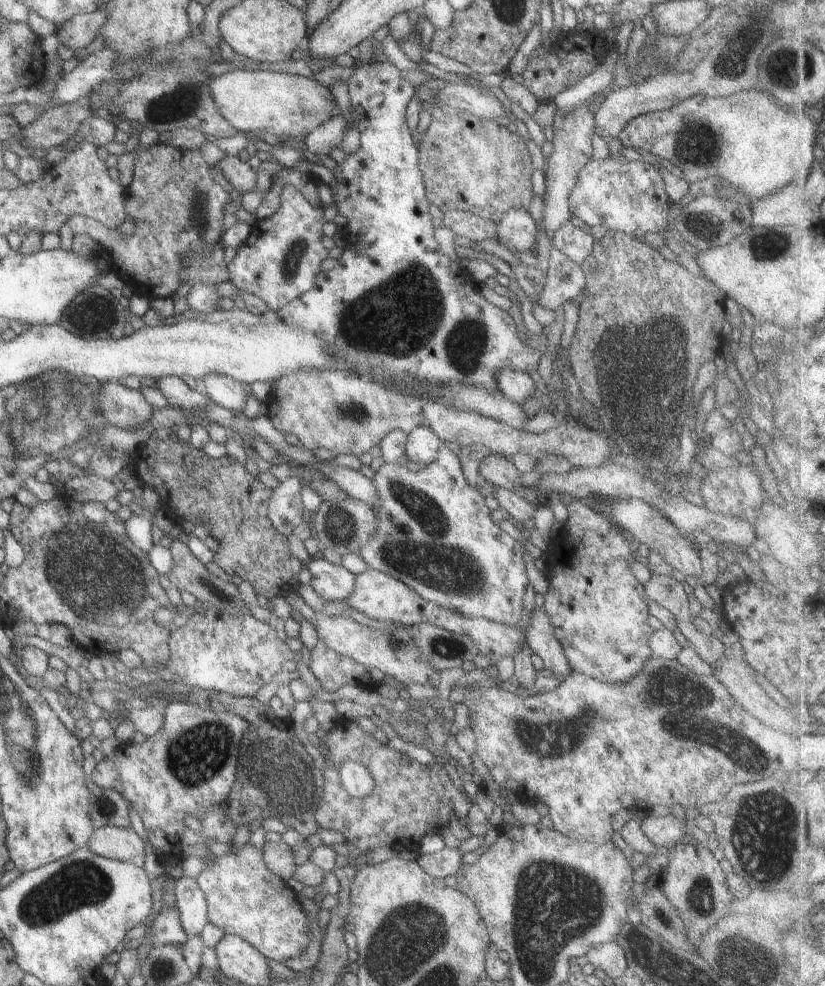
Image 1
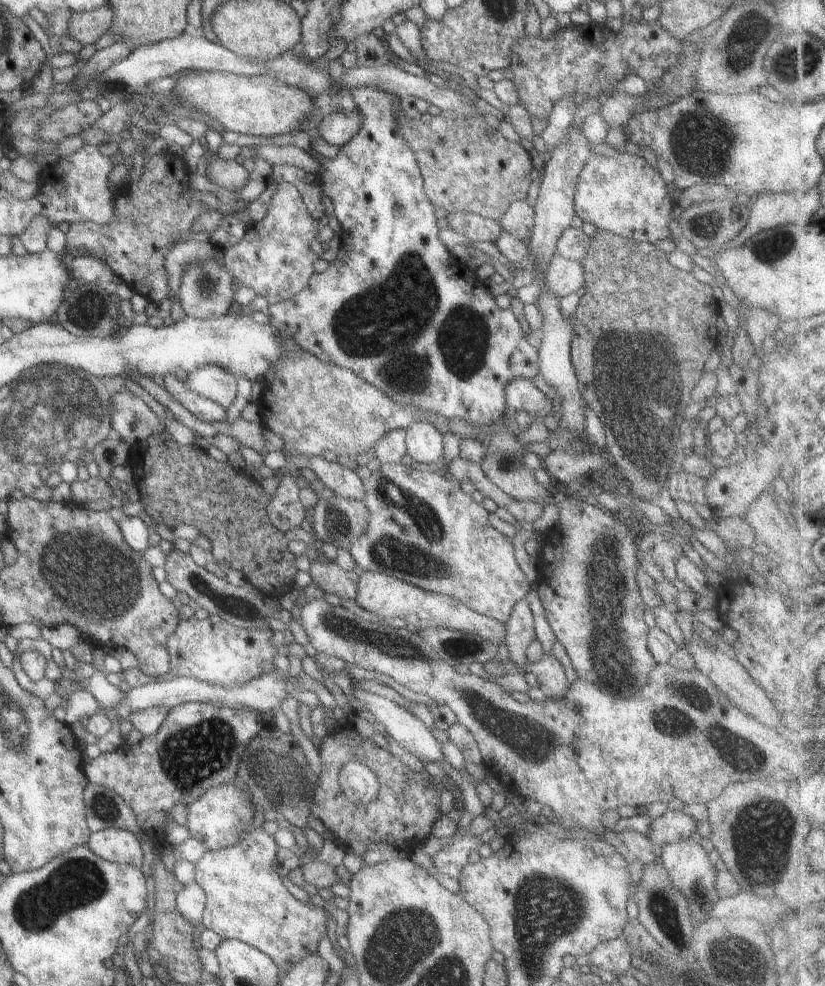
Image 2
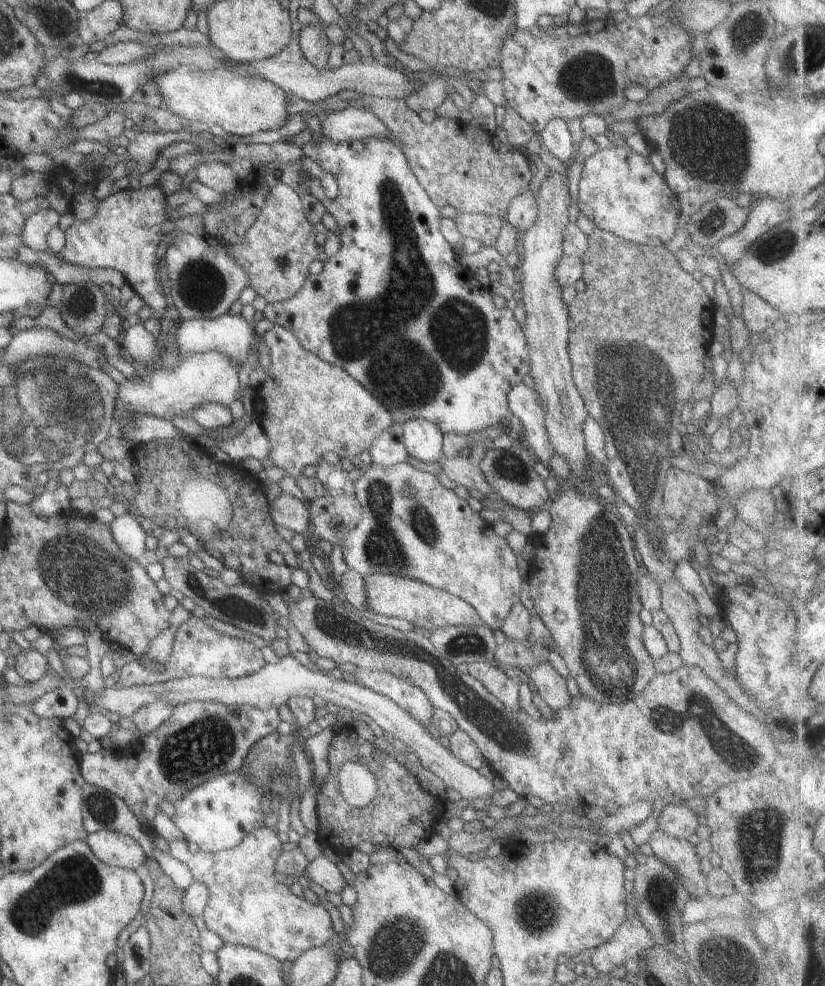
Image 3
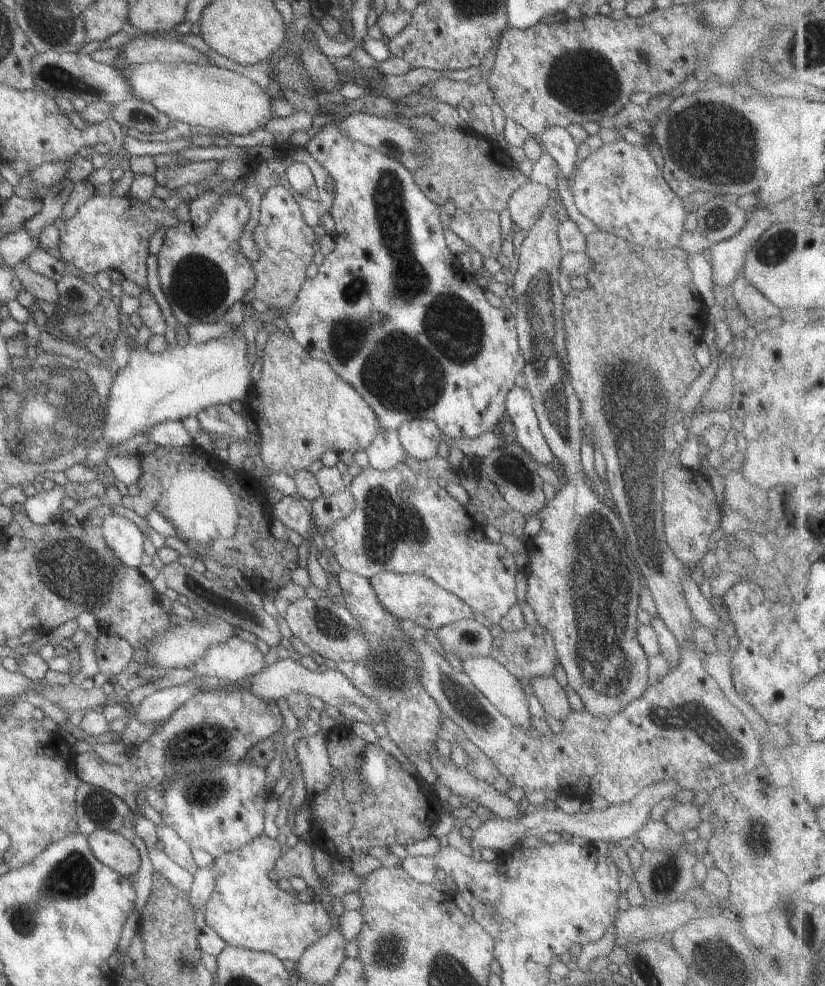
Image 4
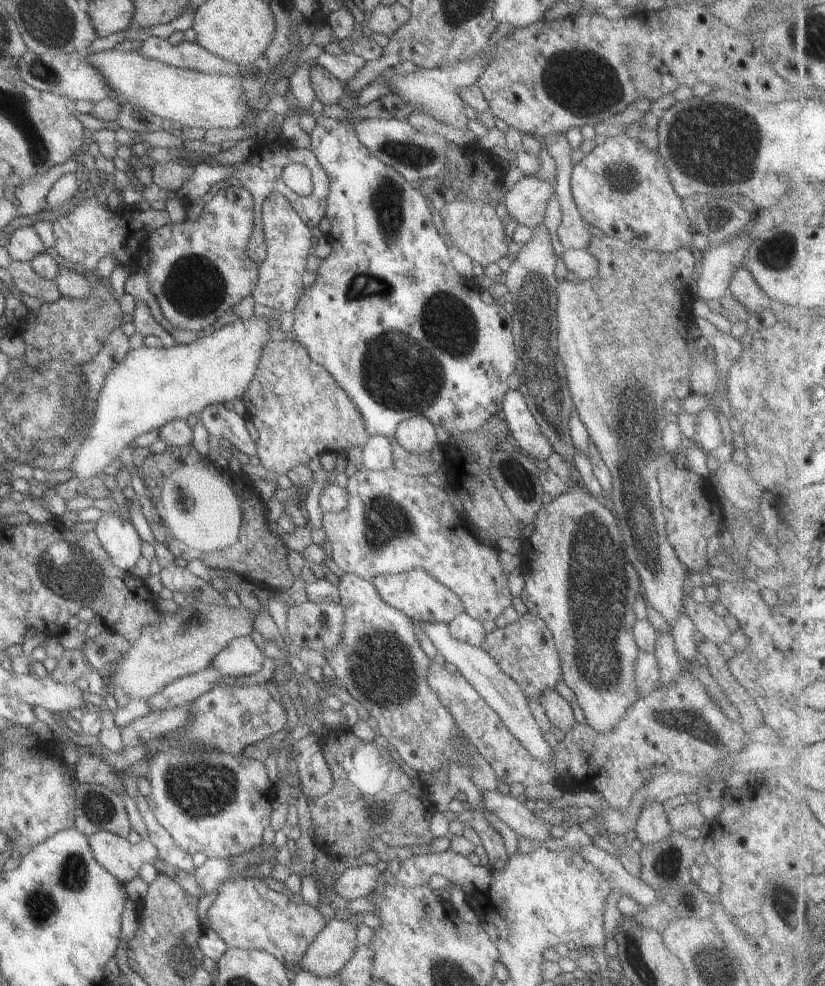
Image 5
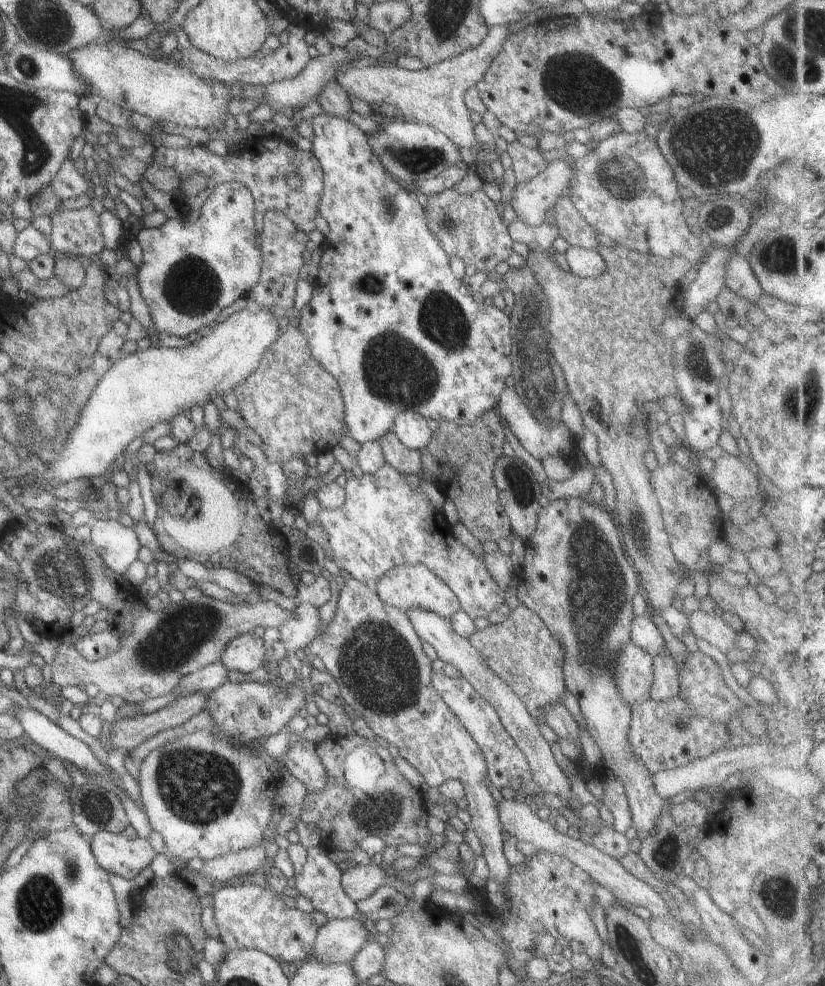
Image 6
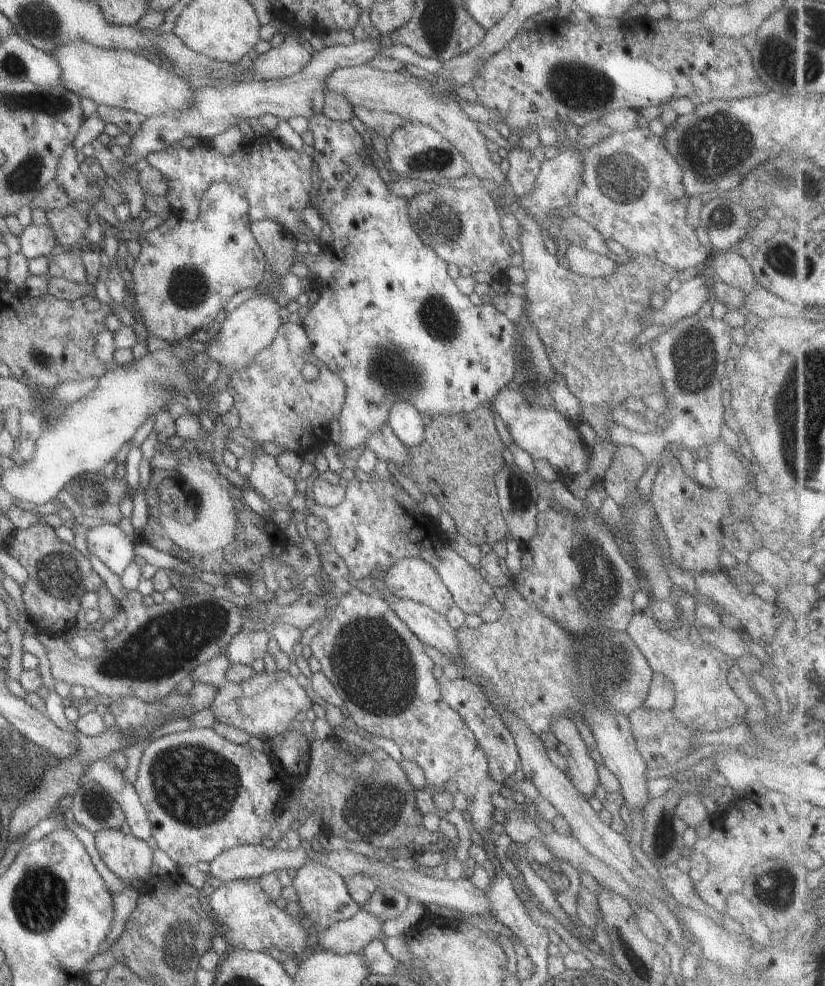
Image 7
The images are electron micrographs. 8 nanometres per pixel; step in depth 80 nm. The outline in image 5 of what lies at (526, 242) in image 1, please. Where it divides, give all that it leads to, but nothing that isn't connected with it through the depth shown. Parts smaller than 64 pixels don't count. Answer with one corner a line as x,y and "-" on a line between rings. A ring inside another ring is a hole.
535,175
521,177
509,188
502,201
508,217
522,226
539,226
547,203
553,196
554,186
551,182
552,180
541,180

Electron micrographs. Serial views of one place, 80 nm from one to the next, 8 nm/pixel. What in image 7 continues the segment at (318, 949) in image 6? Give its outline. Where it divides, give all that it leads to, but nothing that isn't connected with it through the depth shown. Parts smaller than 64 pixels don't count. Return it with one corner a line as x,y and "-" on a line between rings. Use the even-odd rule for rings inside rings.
360,908
351,918
325,928
319,934
315,948
335,954
360,952
371,940
379,938
381,923
379,918

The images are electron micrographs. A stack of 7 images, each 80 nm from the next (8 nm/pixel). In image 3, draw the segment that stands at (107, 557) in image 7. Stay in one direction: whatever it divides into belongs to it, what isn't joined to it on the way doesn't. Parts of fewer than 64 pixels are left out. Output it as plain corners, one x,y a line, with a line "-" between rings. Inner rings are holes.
133,514
117,516
108,524
113,540
118,544
118,547
129,558
136,561
147,558
143,546
143,540
145,540
146,535
139,526
140,525

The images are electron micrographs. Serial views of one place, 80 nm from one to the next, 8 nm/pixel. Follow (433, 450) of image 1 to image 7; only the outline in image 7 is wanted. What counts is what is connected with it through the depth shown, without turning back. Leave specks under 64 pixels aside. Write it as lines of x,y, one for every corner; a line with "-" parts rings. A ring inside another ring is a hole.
393,402
385,422
393,436
404,446
414,446
423,440
421,414
407,402

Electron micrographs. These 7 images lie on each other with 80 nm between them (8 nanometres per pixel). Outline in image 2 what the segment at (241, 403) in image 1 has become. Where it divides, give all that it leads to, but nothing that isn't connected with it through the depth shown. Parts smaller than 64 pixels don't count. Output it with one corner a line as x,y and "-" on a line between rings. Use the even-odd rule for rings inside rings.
204,364
193,372
182,375
185,377
182,385
187,390
216,402
224,409
233,402
237,378
229,371
212,364

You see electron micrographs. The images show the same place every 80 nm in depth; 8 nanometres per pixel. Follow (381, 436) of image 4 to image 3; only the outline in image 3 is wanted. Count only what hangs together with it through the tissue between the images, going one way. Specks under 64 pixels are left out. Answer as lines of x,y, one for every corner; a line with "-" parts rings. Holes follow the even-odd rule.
393,423
389,428
382,430
368,448
371,456
371,465
388,467
406,460
408,454
403,446
402,426

